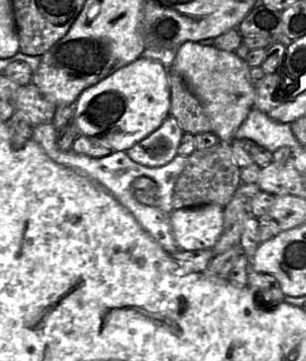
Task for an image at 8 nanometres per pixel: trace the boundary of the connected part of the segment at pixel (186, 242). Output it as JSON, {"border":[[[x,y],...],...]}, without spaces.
{"border":[[[207,204],[173,210],[170,225],[180,250],[212,249],[219,240],[224,223],[224,208]]]}

